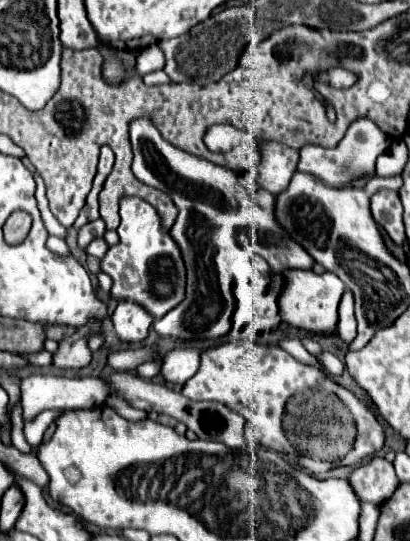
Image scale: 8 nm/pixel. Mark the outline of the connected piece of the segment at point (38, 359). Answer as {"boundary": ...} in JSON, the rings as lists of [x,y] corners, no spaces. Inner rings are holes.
{"boundary":[[[41,350],[37,354],[21,354],[21,356],[25,356],[29,360],[29,366],[33,366],[33,368],[43,368],[43,366],[51,364],[51,352],[45,352],[45,350]]]}

